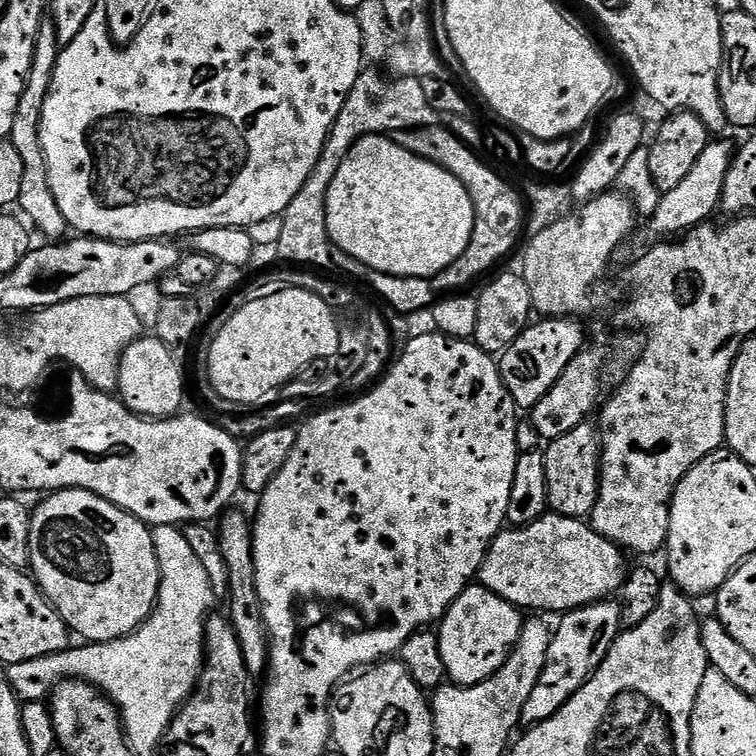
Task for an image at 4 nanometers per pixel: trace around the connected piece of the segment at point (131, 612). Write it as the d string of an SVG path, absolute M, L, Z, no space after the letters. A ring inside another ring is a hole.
M61 488L59 492L54 492L43 497L44 500L37 508L31 509L32 521L30 522L30 572L44 597L52 603L56 613L64 619L65 624L73 633L76 632L84 642L101 644L107 640L117 640L123 636L129 636L138 625L144 623L152 612L156 604L156 595L160 589L160 563L154 550L152 541L152 528L139 520L136 516L130 515L129 512L123 512L118 506L114 506L106 498L102 498L93 492L87 492L81 488Z

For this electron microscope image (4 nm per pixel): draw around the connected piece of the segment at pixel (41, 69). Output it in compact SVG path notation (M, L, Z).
M45 18L40 24L38 42L34 48L34 62L30 66L30 74L26 78L26 90L22 90L22 102L18 104L18 114L15 115L10 137L14 150L18 150L18 154L22 158L22 191L18 193L16 204L24 211L23 219L33 229L36 227L45 236L43 239L48 242L63 241L70 232L66 218L62 214L62 210L58 210L58 202L54 202L54 194L50 190L50 174L46 166L46 154L42 150L40 141L42 106L46 102L46 94L50 90L50 82L54 78L54 66L60 57L61 47L54 22L50 18Z

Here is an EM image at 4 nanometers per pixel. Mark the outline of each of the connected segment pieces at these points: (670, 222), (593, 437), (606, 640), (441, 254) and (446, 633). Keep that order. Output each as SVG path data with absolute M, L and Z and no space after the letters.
M724 138L709 139L706 150L702 150L698 162L686 174L686 178L682 178L681 184L661 195L657 212L647 221L649 230L656 238L676 238L687 234L701 224L709 223L713 219L712 215L718 212L722 186L726 186L726 174L730 174L734 155L734 144L720 139Z
M585 422L574 426L570 434L547 441L544 450L546 466L546 490L548 506L555 515L584 520L591 517L600 493L600 470L602 467L602 445L597 425Z
M611 599L563 613L559 620L560 625L552 632L548 661L538 678L538 686L534 686L524 707L522 720L528 726L546 722L562 710L566 701L588 681L588 677L595 674L598 666L602 666L622 631L620 605Z
M384 134L379 136L363 136L349 150L347 158L338 167L338 172L334 175L329 192L326 194L326 226L328 227L331 243L337 249L344 251L348 256L356 259L357 262L364 263L366 266L383 275L415 278L423 278L422 276L439 277L466 250L466 246L470 242L470 234L474 234L475 225L476 211L474 210L474 202L470 198L466 186L462 182L458 182L458 178L454 178L454 174L442 170L442 166L438 166L421 156L410 154L410 150L398 146L395 139L389 138Z
M469 586L469 588L448 607L448 612L438 624L442 662L448 671L447 679L454 684L481 684L500 669L508 660L508 655L520 640L522 627L521 609L506 602L498 594L494 594L483 586Z

